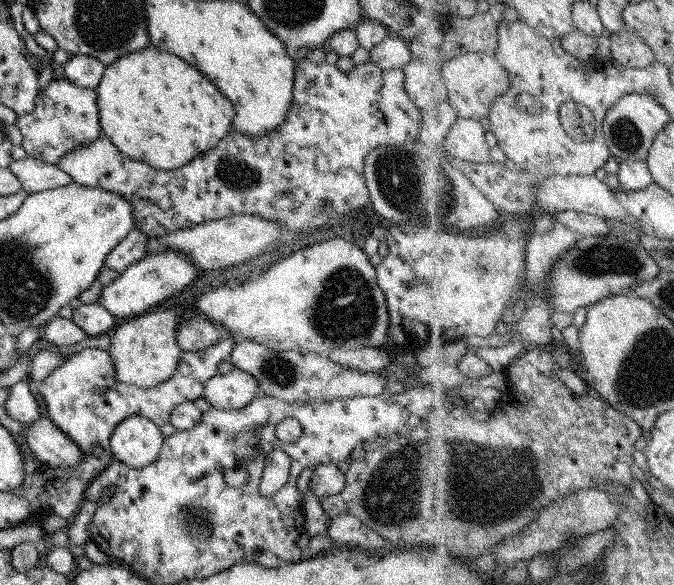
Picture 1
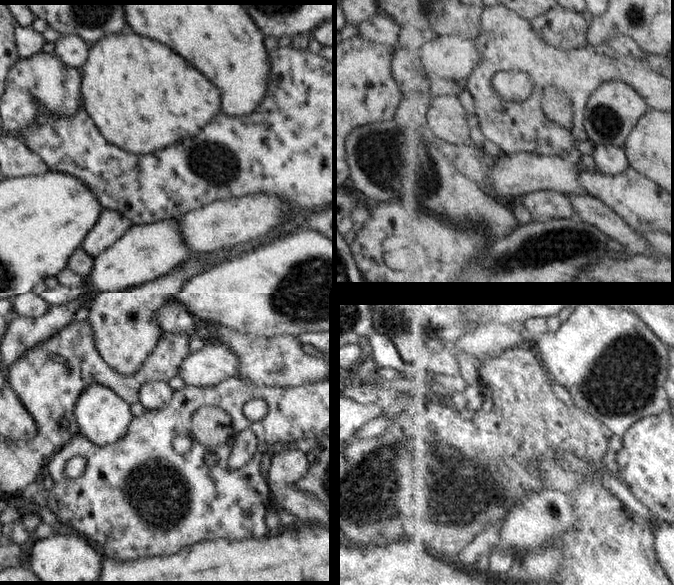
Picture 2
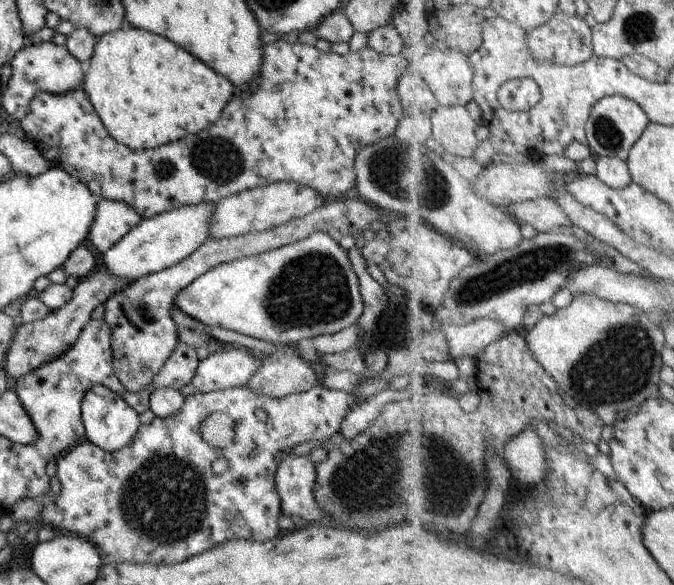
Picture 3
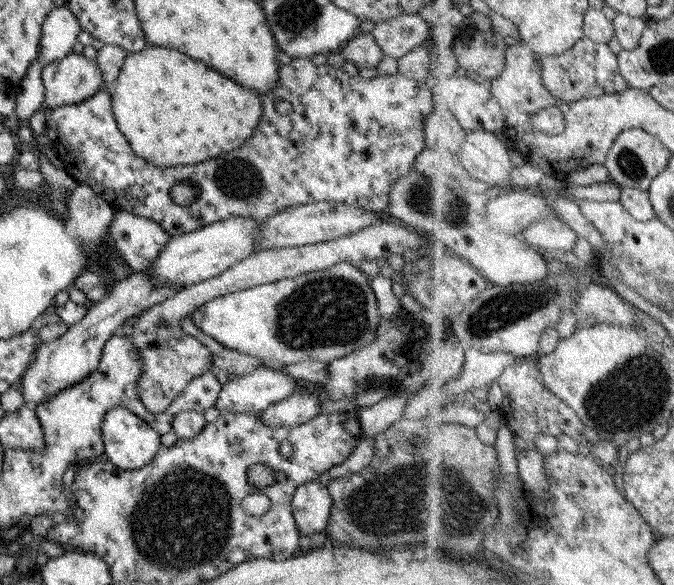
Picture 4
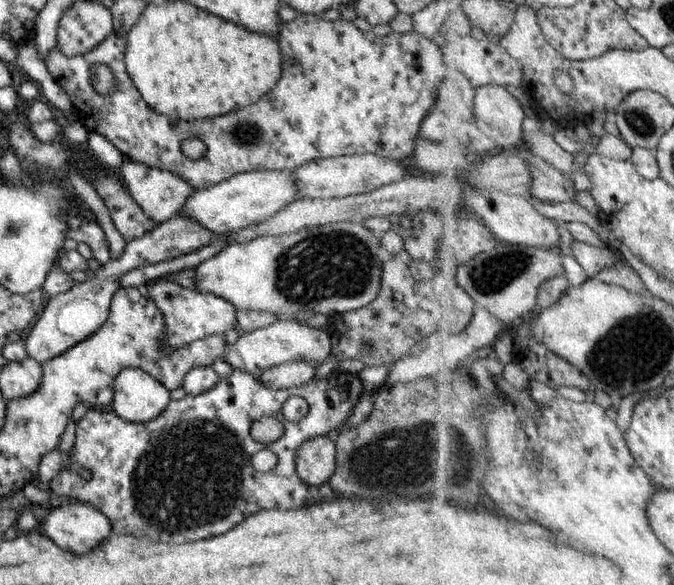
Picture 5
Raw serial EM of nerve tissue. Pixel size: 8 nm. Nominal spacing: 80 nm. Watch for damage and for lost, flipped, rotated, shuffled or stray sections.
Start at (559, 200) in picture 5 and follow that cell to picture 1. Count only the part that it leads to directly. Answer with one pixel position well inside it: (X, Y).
(583, 224)

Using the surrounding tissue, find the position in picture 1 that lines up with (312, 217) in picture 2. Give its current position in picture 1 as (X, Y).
(335, 227)

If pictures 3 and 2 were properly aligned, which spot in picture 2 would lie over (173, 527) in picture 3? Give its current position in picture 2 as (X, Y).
(165, 522)

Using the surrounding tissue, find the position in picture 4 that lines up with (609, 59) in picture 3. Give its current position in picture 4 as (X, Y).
(636, 89)

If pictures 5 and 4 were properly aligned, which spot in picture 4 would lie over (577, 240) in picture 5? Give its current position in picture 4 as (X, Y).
(567, 283)

